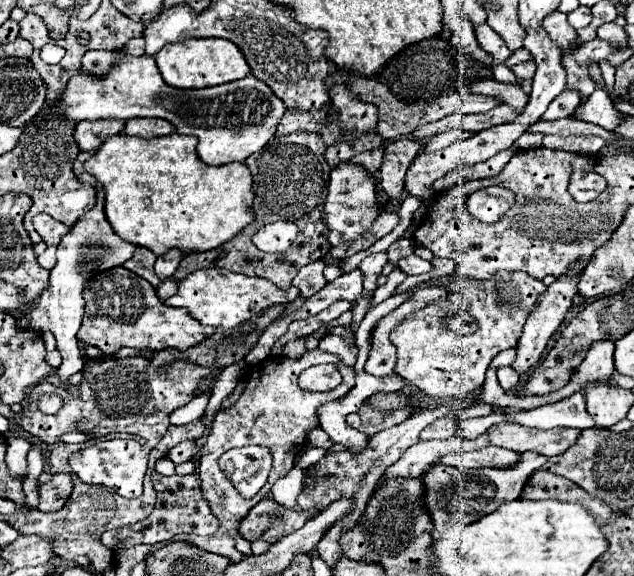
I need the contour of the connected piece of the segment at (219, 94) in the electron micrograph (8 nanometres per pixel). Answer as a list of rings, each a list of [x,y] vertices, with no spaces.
[[[116,52],[120,64],[110,70],[104,78],[94,78],[84,72],[76,74],[66,86],[54,116],[60,114],[64,120],[130,120],[130,118],[162,118],[174,124],[178,134],[190,134],[198,138],[196,152],[204,164],[222,166],[230,162],[246,162],[246,158],[266,146],[274,136],[278,122],[282,120],[286,106],[282,100],[260,80],[248,74],[242,80],[200,88],[200,90],[180,90],[168,86],[154,58],[150,56],[128,56]]]

